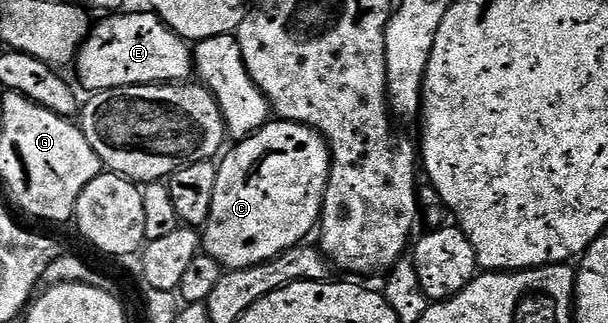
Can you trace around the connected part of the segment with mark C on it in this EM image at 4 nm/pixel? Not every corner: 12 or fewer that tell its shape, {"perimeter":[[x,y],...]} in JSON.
{"perimeter":[[270,121],[230,146],[203,251],[238,271],[304,244],[329,144]]}

